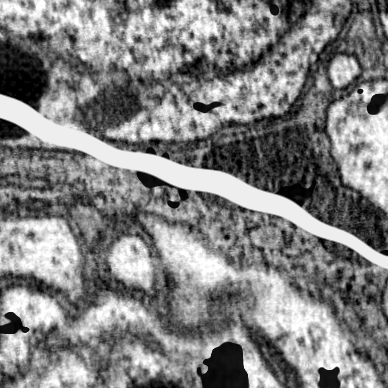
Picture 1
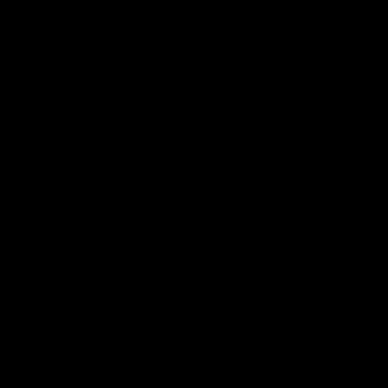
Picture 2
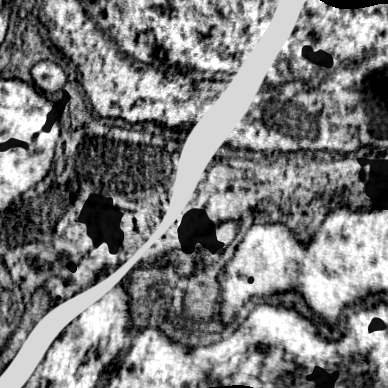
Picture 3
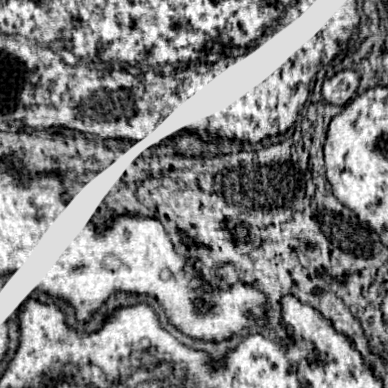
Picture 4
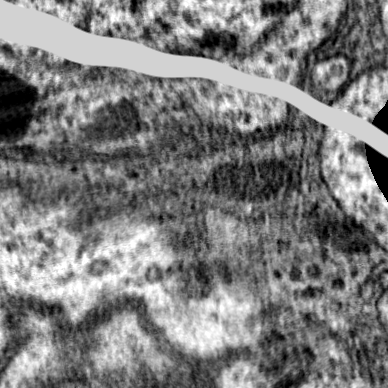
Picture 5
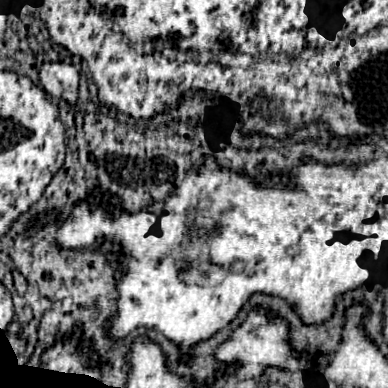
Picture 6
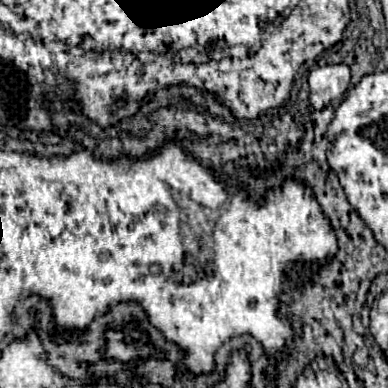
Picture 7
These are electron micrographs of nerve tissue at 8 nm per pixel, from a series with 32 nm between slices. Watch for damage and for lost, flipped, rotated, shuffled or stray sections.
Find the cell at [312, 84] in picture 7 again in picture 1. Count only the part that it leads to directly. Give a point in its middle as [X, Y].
[345, 69]

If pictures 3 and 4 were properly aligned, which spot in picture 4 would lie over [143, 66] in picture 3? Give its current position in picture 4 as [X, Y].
[232, 57]

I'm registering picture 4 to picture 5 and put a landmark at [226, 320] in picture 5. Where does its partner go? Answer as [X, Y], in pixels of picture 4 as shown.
[242, 307]

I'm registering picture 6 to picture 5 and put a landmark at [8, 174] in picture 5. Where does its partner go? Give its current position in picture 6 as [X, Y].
[374, 159]

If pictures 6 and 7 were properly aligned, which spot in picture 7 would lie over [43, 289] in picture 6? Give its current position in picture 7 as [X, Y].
[341, 297]

